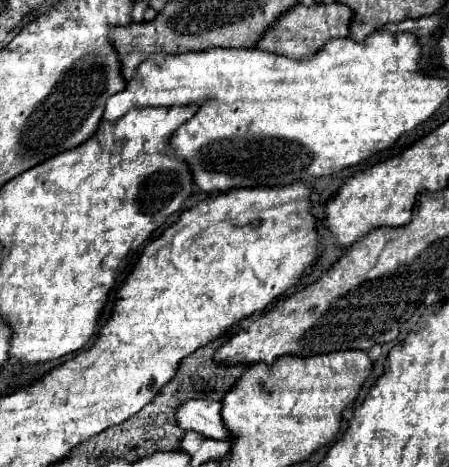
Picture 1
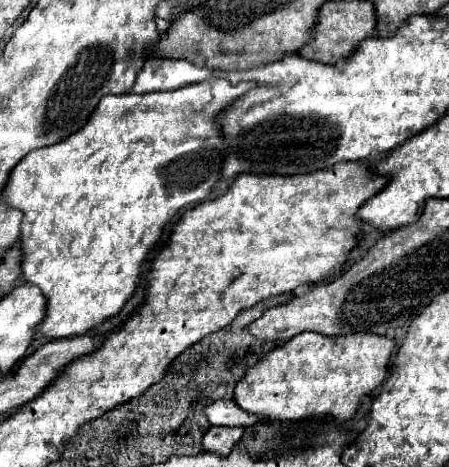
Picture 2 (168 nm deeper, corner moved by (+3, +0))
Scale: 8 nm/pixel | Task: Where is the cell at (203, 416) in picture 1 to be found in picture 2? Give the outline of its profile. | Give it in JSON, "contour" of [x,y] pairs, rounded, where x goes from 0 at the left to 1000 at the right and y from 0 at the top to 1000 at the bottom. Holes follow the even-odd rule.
{"contour":[[[483,857],[470,869],[457,874],[457,887],[465,904],[479,912],[563,912],[586,895],[572,895],[572,887],[546,887],[519,857]]]}

